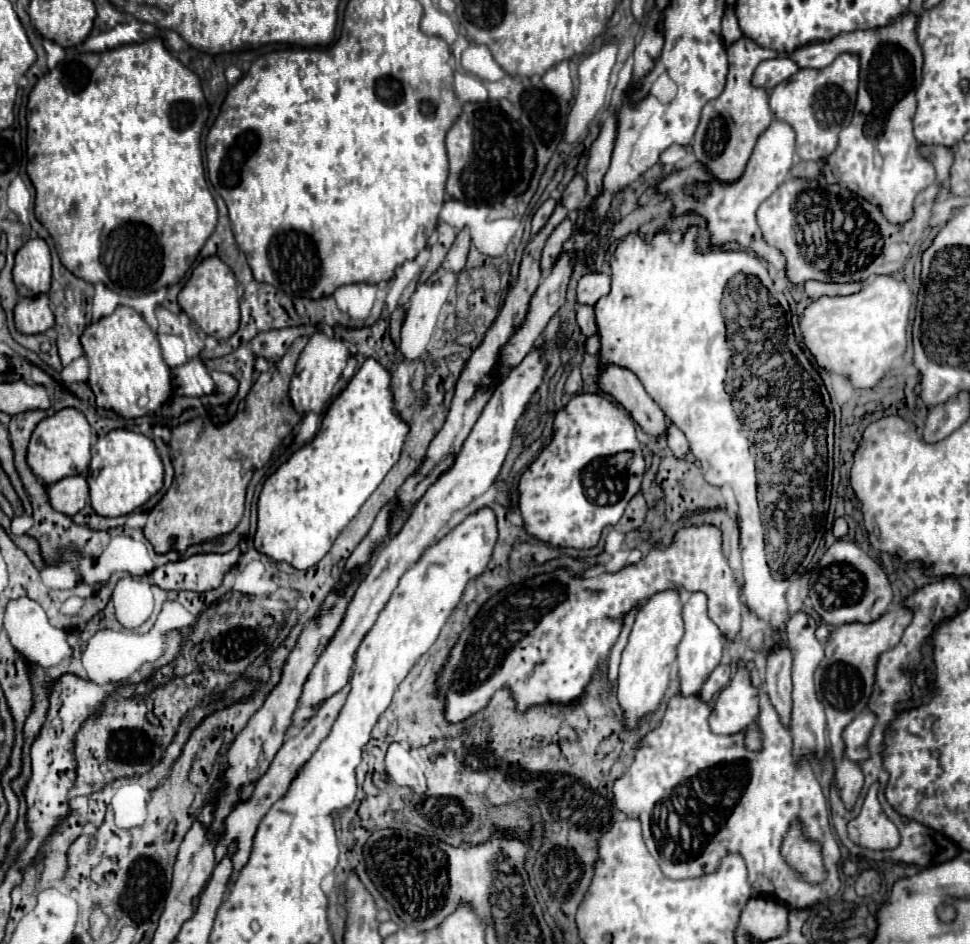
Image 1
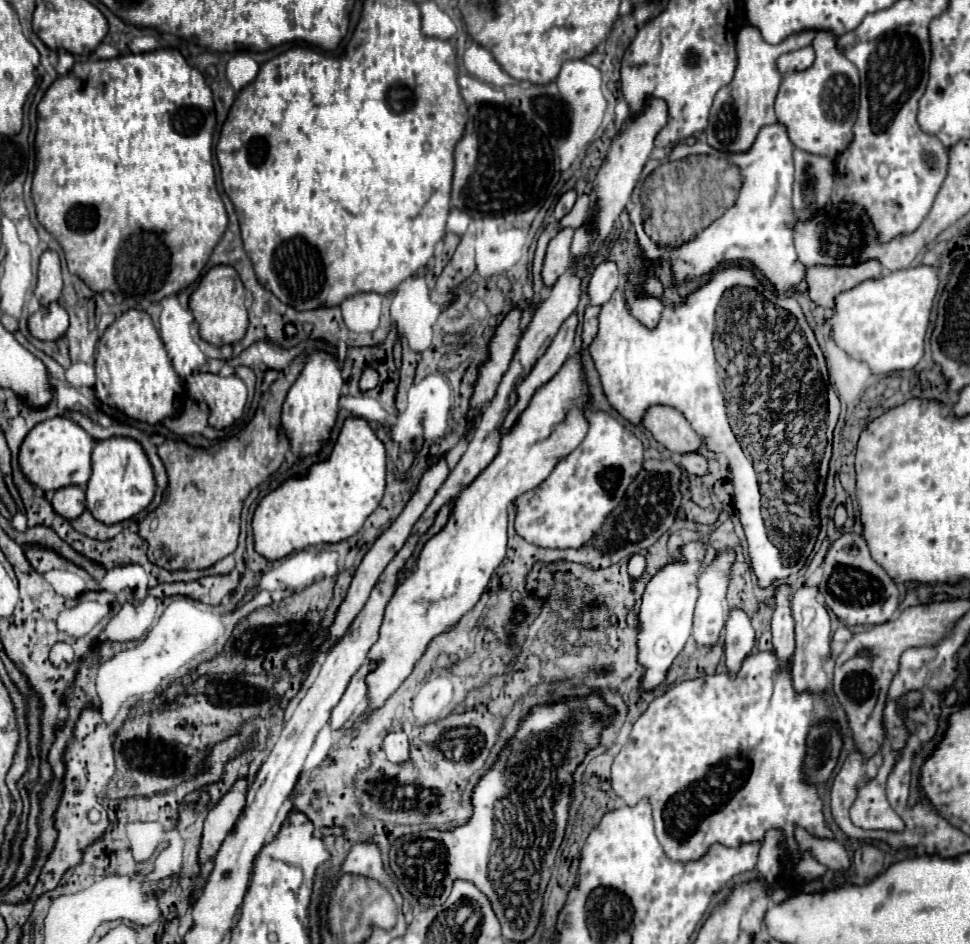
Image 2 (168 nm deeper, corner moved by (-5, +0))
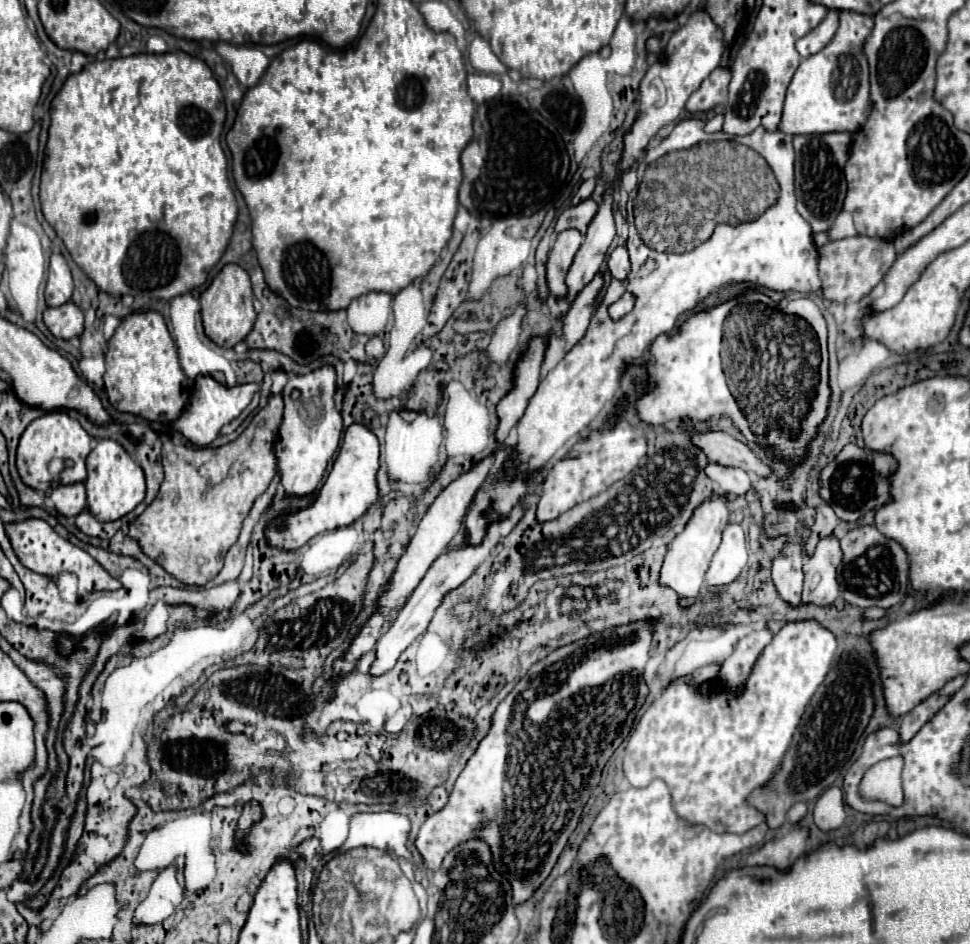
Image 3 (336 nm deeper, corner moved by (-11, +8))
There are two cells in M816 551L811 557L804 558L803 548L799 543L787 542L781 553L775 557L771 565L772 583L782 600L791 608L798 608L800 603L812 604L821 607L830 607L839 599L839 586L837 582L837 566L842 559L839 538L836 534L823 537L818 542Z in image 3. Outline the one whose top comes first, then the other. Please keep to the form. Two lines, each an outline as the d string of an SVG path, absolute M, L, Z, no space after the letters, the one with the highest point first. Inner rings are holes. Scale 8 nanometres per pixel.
M836 534L823 537L811 557L804 558L801 603L830 607L839 599L837 566L842 559Z
M787 542L771 565L772 583L791 608L798 608L801 603L804 578L802 549L799 543Z

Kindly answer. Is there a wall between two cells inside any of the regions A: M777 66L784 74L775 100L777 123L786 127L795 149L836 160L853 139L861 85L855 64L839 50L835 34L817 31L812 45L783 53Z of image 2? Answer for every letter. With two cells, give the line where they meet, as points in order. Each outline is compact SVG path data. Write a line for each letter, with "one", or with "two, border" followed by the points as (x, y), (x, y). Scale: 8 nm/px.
A: two, border (812, 44), (814, 50), (812, 63), (804, 69), (784, 74)

